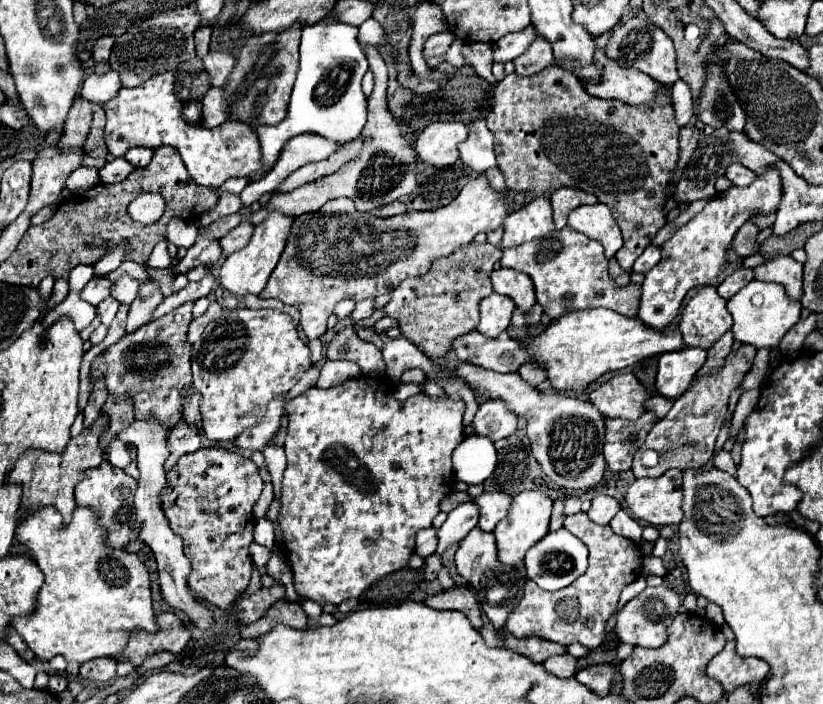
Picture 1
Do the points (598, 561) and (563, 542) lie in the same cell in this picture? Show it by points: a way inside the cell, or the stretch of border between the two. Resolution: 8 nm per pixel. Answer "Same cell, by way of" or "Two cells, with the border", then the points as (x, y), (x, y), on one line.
Two cells, with the border (535, 583), (545, 591), (555, 592), (568, 587), (571, 583), (575, 582), (575, 579), (586, 573), (589, 558), (587, 545), (563, 528)

